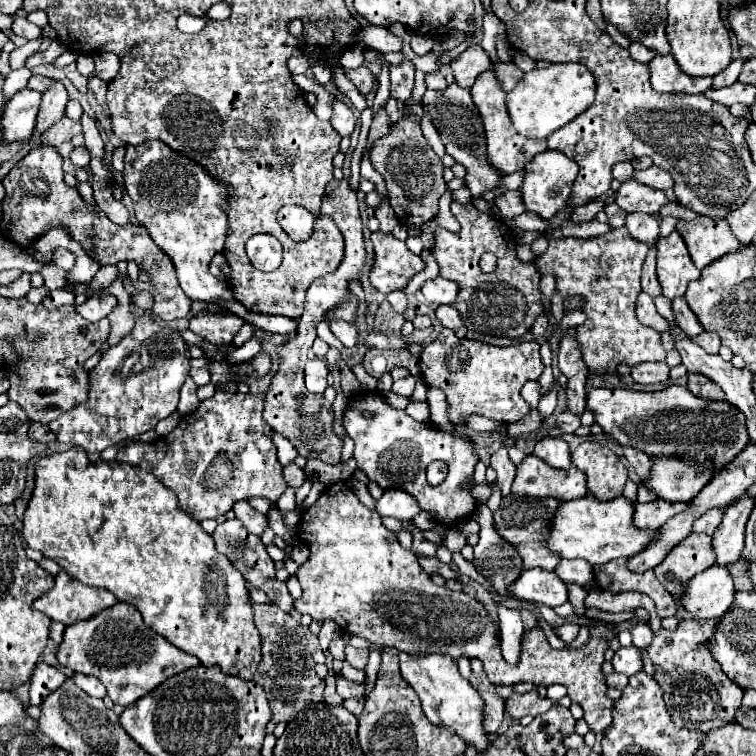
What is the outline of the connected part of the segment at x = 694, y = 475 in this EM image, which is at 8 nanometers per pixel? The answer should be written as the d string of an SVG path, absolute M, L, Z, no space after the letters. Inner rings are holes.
M658 455L652 459L650 475L646 477L644 487L654 491L660 499L688 503L712 479L712 475L714 469L706 467L706 463Z

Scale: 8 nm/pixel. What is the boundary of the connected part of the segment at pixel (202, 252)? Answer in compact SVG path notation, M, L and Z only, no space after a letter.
M144 141L144 143L140 143L140 145L128 145L128 147L126 147L126 157L124 157L124 171L122 171L122 175L124 175L126 193L130 195L130 199L132 199L132 203L134 203L134 213L136 213L138 223L140 223L142 227L146 227L148 235L152 237L152 241L154 241L154 243L156 243L156 245L172 259L174 269L176 269L176 279L178 279L180 287L184 289L184 293L186 293L190 299L200 299L200 301L206 301L206 303L212 303L214 299L230 299L232 293L230 293L228 285L226 285L224 281L218 281L218 279L208 271L208 265L210 265L212 257L224 249L224 241L226 241L226 205L228 205L228 187L222 185L222 183L218 183L216 179L212 179L200 165L196 165L196 163L190 161L188 157L184 157L184 155L180 155L180 153L174 153L174 151L172 151L166 143L162 143L162 141Z

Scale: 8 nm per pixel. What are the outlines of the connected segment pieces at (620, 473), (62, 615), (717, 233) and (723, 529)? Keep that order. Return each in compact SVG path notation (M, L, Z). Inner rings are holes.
M582 443L572 453L572 465L588 477L588 491L598 501L610 501L620 497L628 479L624 463L600 443Z
M66 571L56 575L56 585L50 593L44 593L40 599L32 603L32 607L52 621L60 621L64 625L74 625L78 621L86 621L102 613L104 609L116 605L118 599L114 593L106 589L88 587L84 583L74 581Z
M696 217L694 221L680 223L676 229L682 233L690 257L698 269L704 269L712 261L744 247L724 219L710 221L708 217Z
M744 495L724 511L724 519L712 537L716 565L724 567L740 559L744 545L744 527L752 509L754 509L754 499L750 495Z

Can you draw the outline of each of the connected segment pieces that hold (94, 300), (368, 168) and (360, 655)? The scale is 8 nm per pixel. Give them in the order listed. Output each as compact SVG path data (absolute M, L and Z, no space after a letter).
M102 293L102 295L92 295L92 297L88 297L88 301L86 303L82 303L82 305L78 305L76 307L76 311L84 317L84 319L88 319L88 321L100 321L100 319L104 319L104 317L108 317L108 313L116 307L116 297L112 295L112 293Z
M368 155L362 159L360 167L362 167L362 169L360 169L360 177L372 181L372 183L376 185L376 191L380 191L380 193L386 197L386 185L384 185L384 181L382 181L382 177L372 169L372 165L370 165L370 161L368 161Z
M346 647L344 649L344 661L348 661L356 669L364 669L368 663L368 651L356 649L356 647Z

